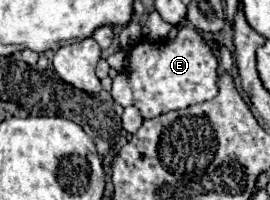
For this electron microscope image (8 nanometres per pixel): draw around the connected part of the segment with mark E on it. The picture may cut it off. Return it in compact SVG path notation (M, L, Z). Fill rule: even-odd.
M192 26L178 28L174 40L142 40L130 50L130 64L126 68L134 92L134 106L142 112L142 118L150 120L170 110L208 102L218 92L218 66L216 48Z

